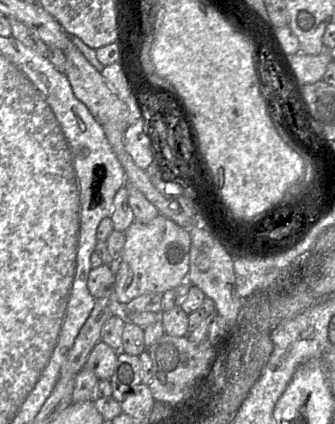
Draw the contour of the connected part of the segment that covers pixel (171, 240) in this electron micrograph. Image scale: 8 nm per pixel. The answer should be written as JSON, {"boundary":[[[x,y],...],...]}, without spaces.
{"boundary":[[[159,214],[148,223],[134,221],[125,233],[122,256],[114,267],[115,281],[108,297],[110,301],[127,304],[147,293],[164,293],[187,280],[191,236],[188,229]]]}

